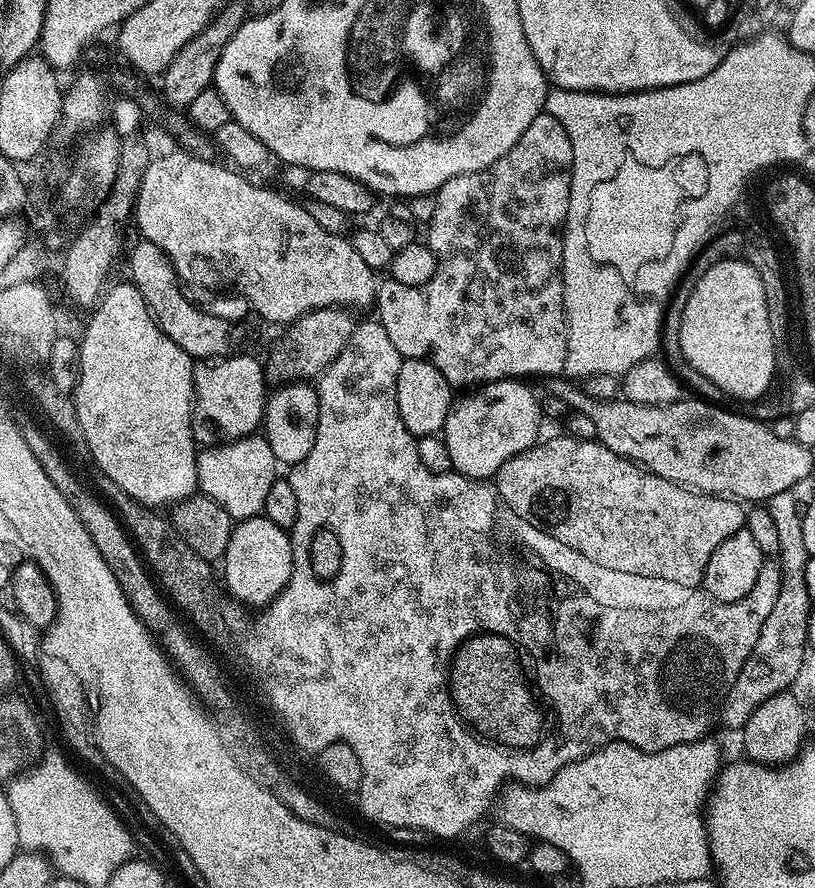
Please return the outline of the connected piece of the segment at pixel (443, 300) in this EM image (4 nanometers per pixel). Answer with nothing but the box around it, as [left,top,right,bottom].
[374,112,572,386]

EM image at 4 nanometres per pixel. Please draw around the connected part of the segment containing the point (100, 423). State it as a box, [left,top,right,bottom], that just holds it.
[74,282,198,510]

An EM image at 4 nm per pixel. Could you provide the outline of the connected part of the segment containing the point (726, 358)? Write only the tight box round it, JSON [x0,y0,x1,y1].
[681,259,778,402]

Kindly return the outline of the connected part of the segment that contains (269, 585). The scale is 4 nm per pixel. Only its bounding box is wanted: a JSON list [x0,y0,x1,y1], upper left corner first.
[222,514,292,610]

